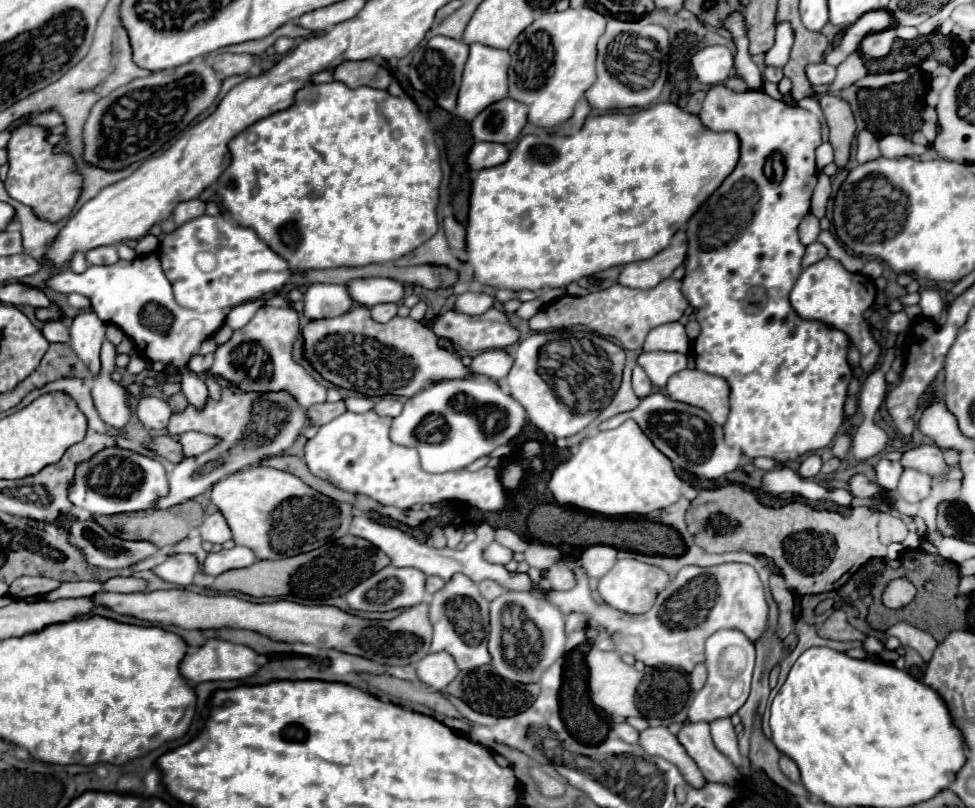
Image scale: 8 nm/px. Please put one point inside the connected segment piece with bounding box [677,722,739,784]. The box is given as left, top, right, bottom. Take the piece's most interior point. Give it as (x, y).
(695, 737)

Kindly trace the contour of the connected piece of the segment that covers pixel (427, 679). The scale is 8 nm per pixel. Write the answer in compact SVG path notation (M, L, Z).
M443 652L427 654L423 660L417 662L419 680L437 692L441 692L455 678L457 672L459 670L451 654L443 654Z

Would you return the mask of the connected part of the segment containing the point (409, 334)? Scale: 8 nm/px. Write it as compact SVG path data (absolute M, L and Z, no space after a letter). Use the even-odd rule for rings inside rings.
M359 306L337 318L313 320L303 326L305 358L313 368L335 386L355 390L363 396L405 396L443 380L467 380L477 374L471 372L457 354L439 346L433 330L413 318L391 318L379 324L371 318L369 308Z

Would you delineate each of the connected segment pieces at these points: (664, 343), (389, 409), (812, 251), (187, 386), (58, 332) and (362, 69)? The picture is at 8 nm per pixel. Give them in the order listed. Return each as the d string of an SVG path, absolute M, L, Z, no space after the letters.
M671 322L671 324L663 324L657 326L655 330L649 332L643 350L651 352L651 350L663 350L663 352L679 352L679 354L687 354L689 352L689 338L685 334L685 328L679 322Z
M383 398L383 400L379 400L377 404L375 404L375 412L379 414L379 416L397 416L399 412L401 412L401 408L403 408L403 404L399 402L399 400L395 400L395 398Z
M813 242L813 244L809 244L809 246L807 246L807 250L805 250L803 268L811 266L811 264L815 264L815 262L823 260L823 258L827 258L827 248L825 248L821 242Z
M183 370L183 374L181 374L181 388L183 388L183 394L185 394L187 402L193 408L197 408L197 410L205 408L209 394L207 394L205 382L197 374L193 374L189 370Z
M47 322L43 328L43 336L49 342L69 342L69 328L63 322Z
M373 60L343 62L341 66L335 68L335 80L347 84L349 88L369 86L377 90L387 90L391 84L391 74Z

